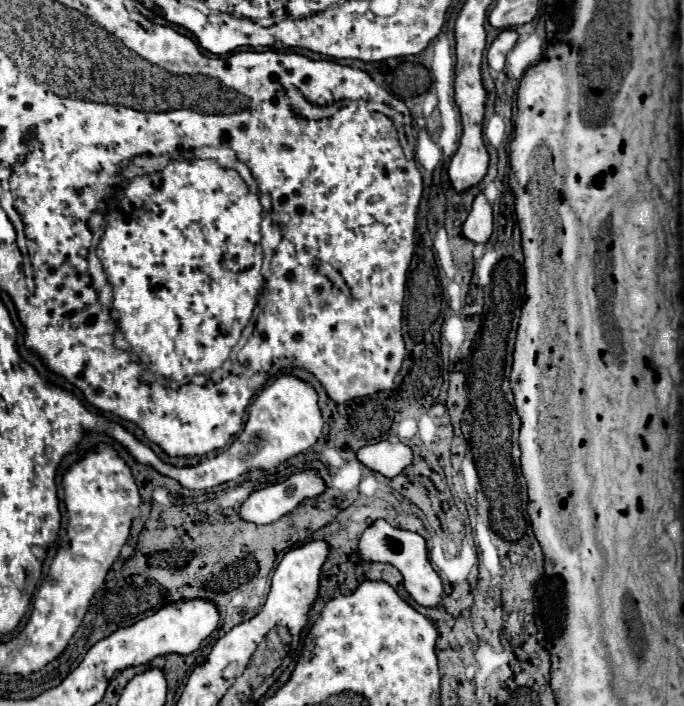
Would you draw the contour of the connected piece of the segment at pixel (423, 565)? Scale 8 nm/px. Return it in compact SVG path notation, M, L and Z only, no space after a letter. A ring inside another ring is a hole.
M398 530L398 562L394 566L404 576L406 592L426 608L438 608L444 596L444 586L428 560L424 536Z

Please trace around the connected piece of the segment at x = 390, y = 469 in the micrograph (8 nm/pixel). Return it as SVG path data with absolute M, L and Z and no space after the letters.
M382 440L378 444L370 444L358 450L358 460L366 464L370 470L380 472L386 478L394 478L402 474L404 468L412 466L414 452L410 446L402 442Z

